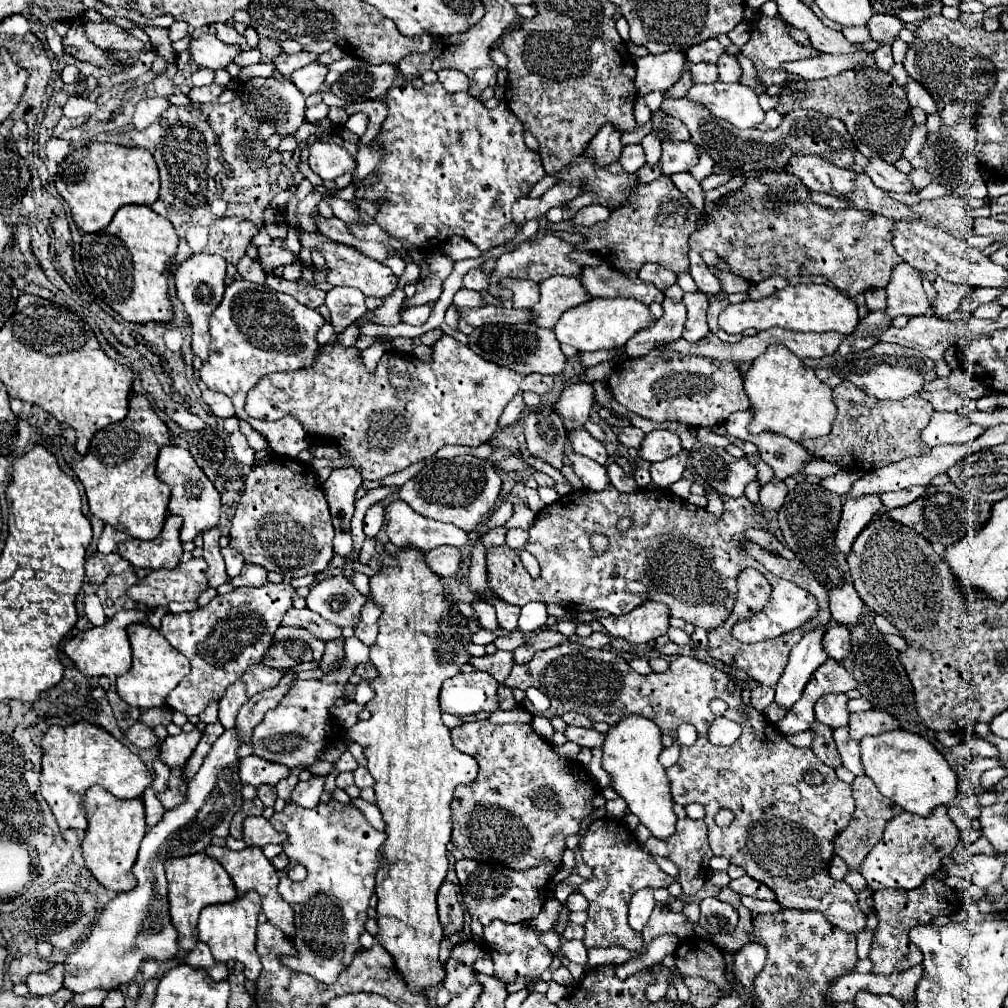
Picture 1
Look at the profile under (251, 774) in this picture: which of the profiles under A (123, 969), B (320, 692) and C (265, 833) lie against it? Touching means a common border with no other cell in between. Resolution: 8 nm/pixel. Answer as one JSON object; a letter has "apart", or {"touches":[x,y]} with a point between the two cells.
{"A":{"touches":[238,772]},"B":{"touches":[273,761]},"C":"apart"}

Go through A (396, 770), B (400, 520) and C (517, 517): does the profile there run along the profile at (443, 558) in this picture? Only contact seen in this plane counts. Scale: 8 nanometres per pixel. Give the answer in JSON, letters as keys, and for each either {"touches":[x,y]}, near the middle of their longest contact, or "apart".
{"A":{"touches":[430,568]},"B":{"touches":[441,546]},"C":"apart"}

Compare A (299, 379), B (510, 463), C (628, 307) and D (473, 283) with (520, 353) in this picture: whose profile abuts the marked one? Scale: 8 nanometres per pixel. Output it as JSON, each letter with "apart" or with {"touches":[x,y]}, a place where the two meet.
{"A":{"touches":[494,362]},"B":"apart","C":{"touches":[555,337]},"D":"apart"}

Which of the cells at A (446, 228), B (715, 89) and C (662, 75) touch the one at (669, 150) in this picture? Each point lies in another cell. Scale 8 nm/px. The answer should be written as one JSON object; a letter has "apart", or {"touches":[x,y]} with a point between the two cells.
{"A":"apart","B":"apart","C":"apart"}

